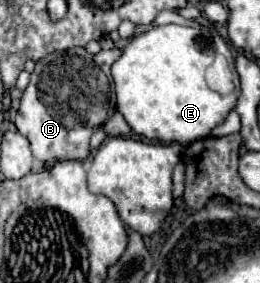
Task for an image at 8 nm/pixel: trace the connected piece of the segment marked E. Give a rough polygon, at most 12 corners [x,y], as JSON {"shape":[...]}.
{"shape":[[207,27],[129,39],[111,75],[133,131],[209,137],[239,91],[207,87]]}

